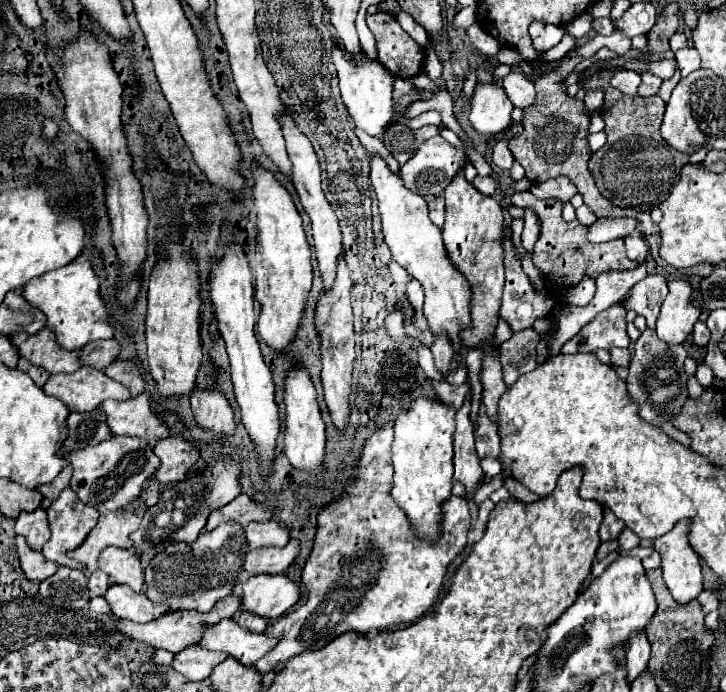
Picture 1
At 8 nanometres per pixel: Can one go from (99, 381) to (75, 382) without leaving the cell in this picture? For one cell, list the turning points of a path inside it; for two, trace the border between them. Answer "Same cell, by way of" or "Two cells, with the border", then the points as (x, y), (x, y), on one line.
Same cell, by way of (85, 387)

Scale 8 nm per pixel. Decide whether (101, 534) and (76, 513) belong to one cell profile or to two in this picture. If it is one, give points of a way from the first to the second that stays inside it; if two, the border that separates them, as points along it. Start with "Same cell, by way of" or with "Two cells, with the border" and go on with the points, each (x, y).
Two cells, with the border (81, 569), (81, 564), (69, 558), (68, 553), (83, 544), (88, 533), (96, 527), (99, 514)

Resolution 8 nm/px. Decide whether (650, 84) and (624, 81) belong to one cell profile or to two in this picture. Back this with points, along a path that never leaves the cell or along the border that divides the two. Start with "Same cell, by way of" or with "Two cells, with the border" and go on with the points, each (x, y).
Two cells, with the border (638, 96), (638, 87), (640, 87), (641, 83), (641, 74)

